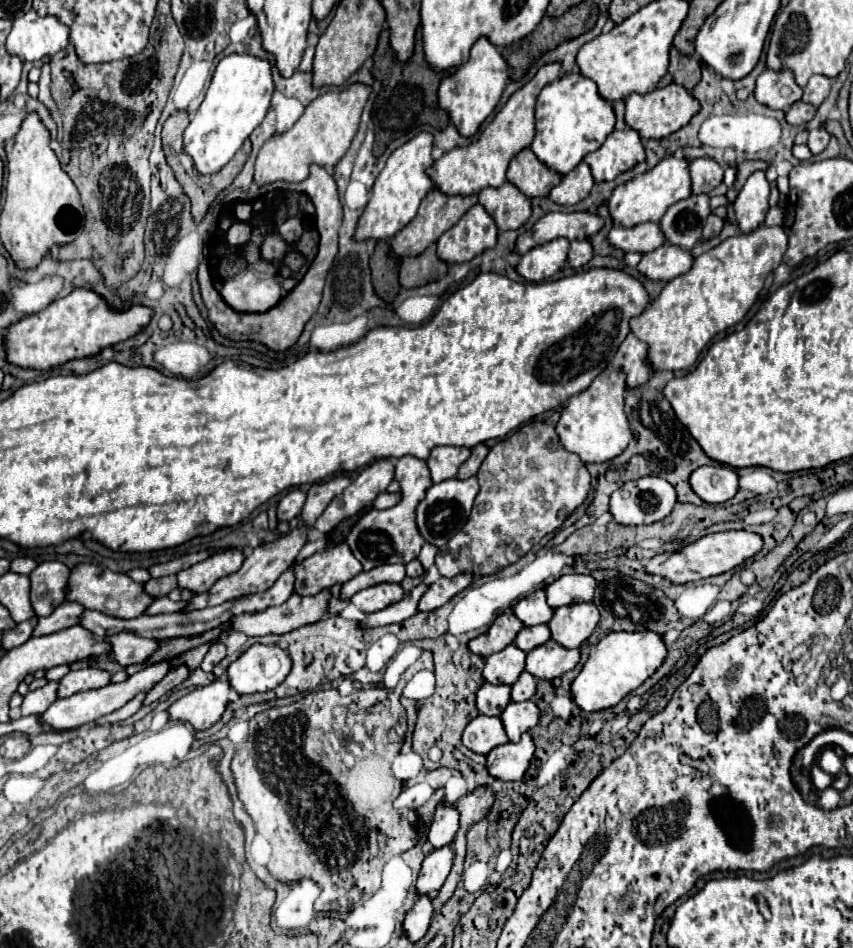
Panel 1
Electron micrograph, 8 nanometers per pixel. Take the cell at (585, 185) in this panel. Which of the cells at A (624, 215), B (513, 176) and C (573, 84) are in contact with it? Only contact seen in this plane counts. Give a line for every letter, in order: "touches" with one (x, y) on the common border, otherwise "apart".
A: apart
B: touches (555, 185)
C: touches (573, 168)

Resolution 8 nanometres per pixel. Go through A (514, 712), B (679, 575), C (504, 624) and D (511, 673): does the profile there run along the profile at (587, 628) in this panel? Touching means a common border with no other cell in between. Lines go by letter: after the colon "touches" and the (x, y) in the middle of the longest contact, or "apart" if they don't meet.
A: apart
B: apart
C: apart
D: apart

